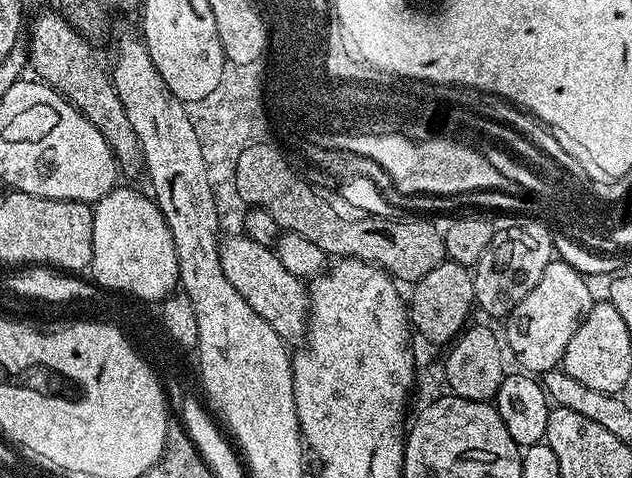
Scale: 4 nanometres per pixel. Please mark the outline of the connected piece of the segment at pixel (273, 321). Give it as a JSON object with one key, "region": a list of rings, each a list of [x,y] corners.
{"region":[[[246,236],[224,239],[221,242],[221,267],[223,276],[279,336],[286,340],[300,339],[307,329],[309,316],[309,291],[302,279],[291,276],[283,264],[279,264],[276,249],[259,244]]]}

